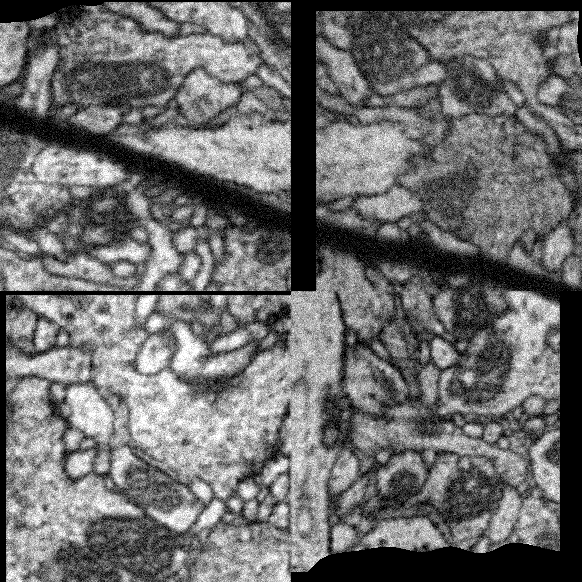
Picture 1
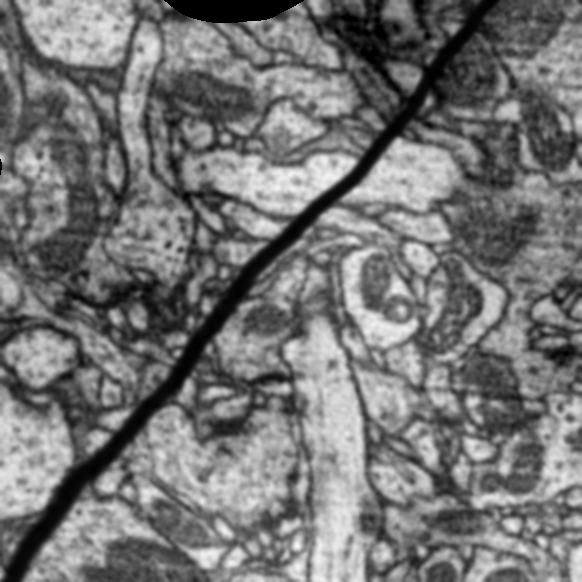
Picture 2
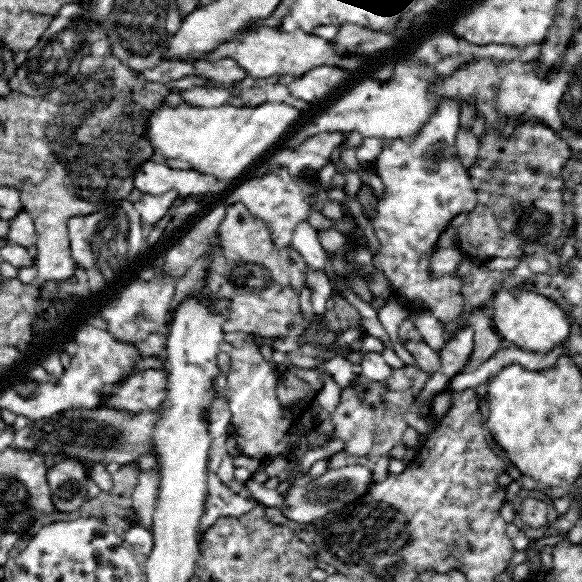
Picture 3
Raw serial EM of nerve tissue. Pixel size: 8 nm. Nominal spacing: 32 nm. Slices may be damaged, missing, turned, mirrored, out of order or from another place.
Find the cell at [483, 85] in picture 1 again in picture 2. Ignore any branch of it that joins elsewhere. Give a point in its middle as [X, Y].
[548, 141]

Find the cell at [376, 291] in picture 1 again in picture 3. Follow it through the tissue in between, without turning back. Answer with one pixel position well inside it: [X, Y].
[129, 312]

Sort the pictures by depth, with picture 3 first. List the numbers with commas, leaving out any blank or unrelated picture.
3, 2, 1

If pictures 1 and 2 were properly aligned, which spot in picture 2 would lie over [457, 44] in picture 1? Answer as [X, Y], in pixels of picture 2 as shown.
[543, 86]

